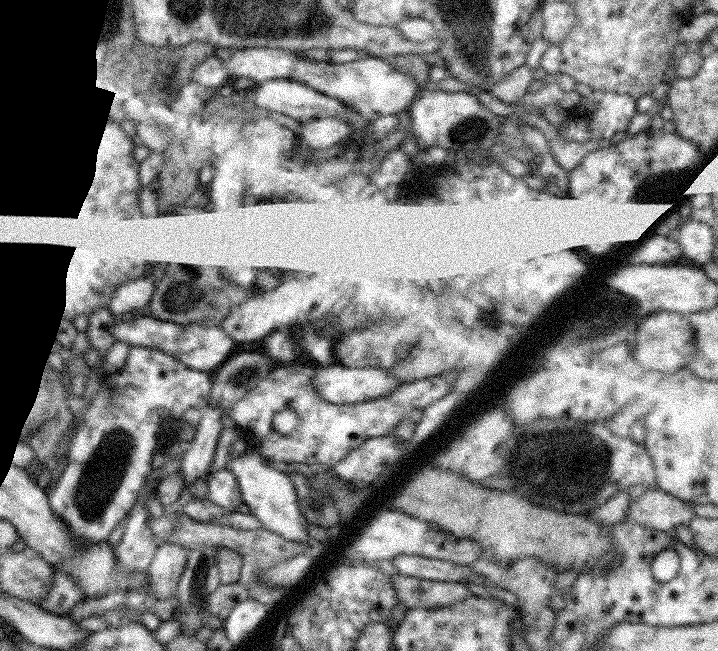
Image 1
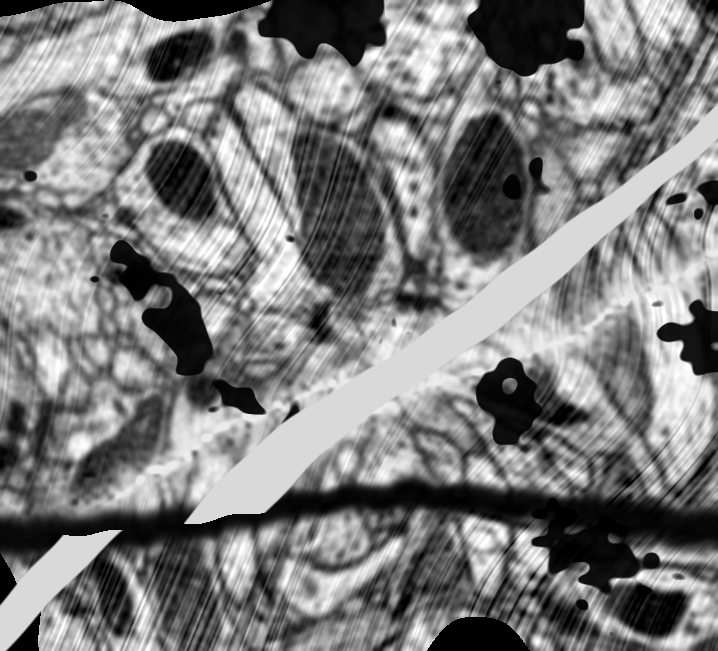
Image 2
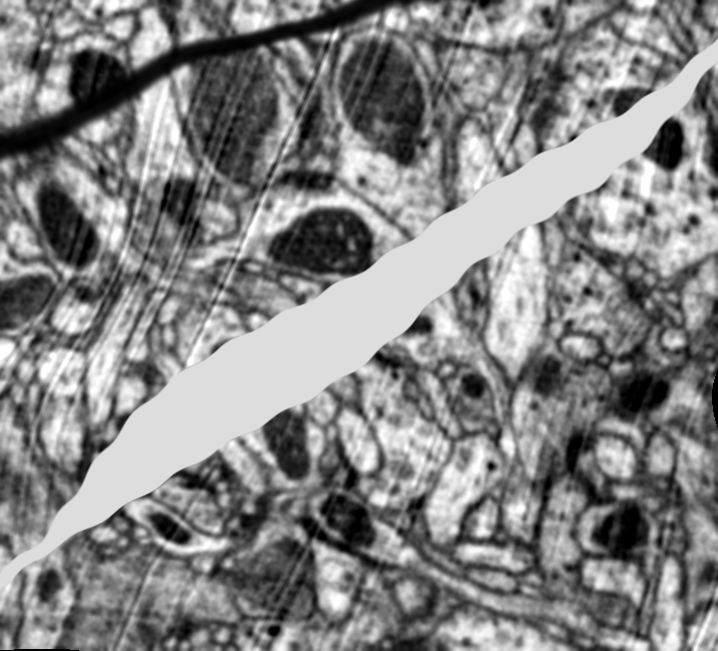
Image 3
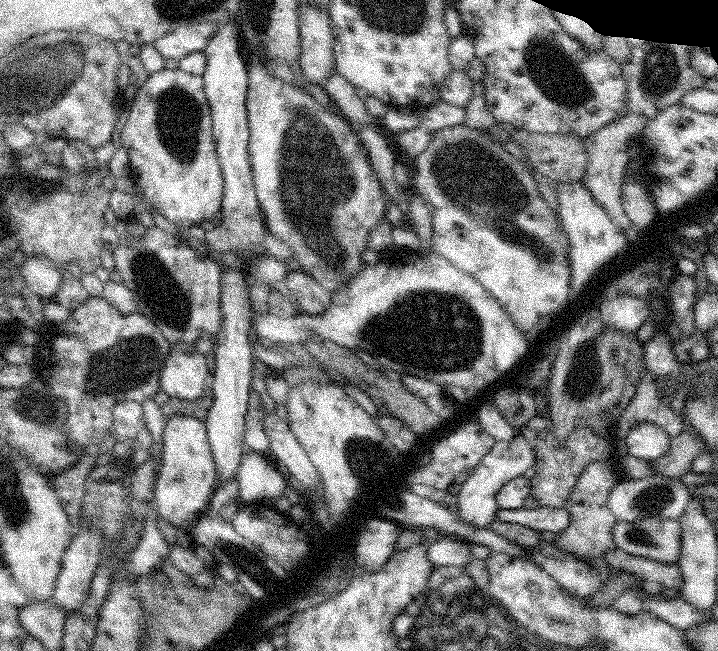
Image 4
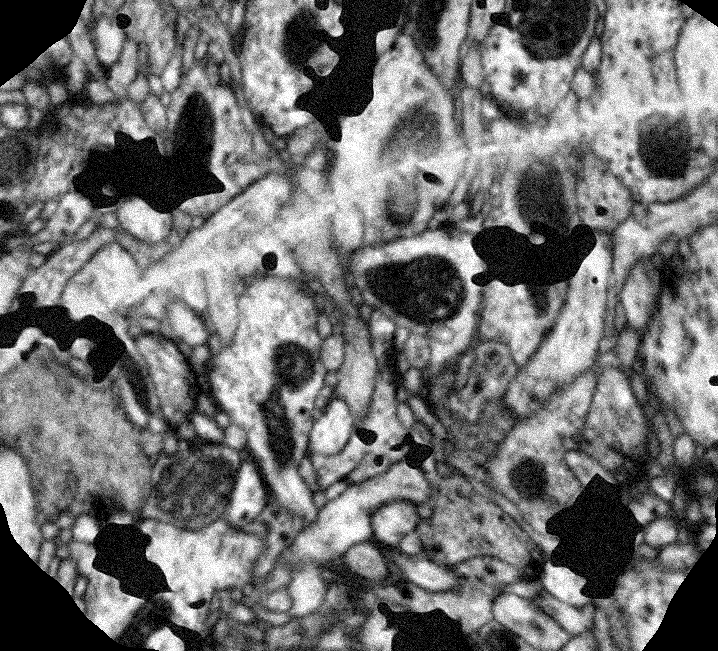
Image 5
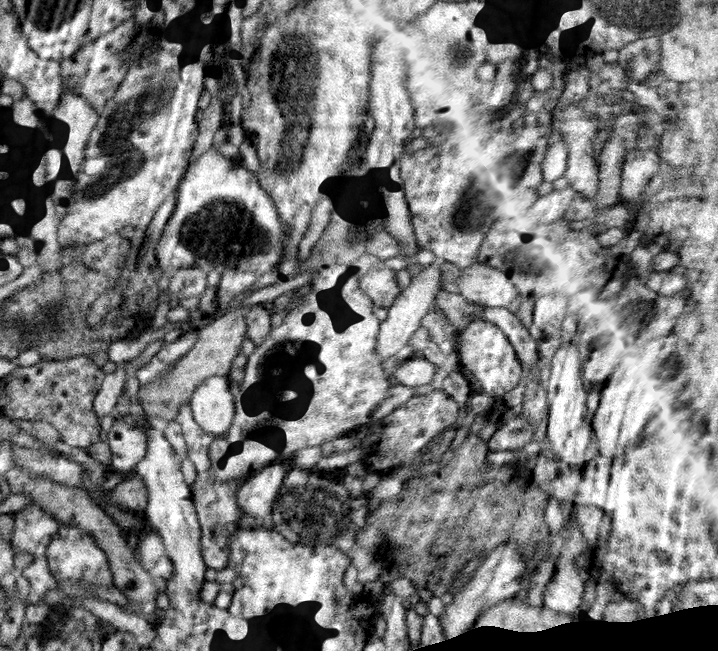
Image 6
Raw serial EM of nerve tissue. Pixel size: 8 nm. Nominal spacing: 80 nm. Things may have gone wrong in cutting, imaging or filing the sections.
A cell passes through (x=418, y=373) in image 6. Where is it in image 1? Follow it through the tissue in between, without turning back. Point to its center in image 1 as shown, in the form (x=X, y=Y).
(x=318, y=134)

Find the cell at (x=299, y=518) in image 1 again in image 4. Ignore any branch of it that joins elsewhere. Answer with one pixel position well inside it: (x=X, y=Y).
(x=511, y=458)

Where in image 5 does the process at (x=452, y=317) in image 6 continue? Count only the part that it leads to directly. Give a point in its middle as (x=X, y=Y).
(x=142, y=254)

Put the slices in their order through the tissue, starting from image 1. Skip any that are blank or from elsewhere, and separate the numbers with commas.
1, 2, 3, 4, 5, 6

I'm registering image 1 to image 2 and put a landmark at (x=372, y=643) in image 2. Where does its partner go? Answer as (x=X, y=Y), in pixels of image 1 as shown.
(x=164, y=181)

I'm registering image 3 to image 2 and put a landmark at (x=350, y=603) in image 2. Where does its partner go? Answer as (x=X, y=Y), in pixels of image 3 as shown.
(x=202, y=563)

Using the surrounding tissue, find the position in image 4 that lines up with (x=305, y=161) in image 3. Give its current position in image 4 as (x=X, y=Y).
(x=396, y=237)

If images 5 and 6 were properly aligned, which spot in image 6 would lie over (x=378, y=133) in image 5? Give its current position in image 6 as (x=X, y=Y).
(x=334, y=64)

